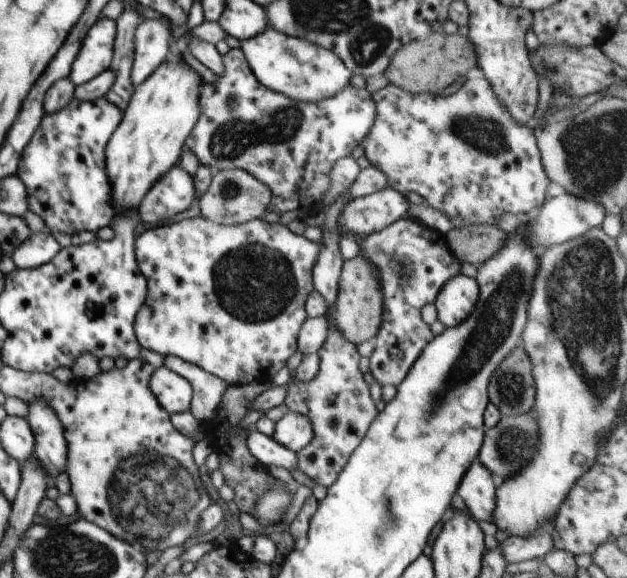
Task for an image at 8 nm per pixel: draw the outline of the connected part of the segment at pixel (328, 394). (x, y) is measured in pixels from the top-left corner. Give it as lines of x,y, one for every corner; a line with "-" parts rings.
331,326
317,354
320,357
317,375
306,382
292,376
284,402
290,412
306,415
310,419
314,433
313,439
296,453
297,469
317,485
328,488
337,481
337,476
379,412
369,394
369,386
363,380
359,367
361,355
355,344

